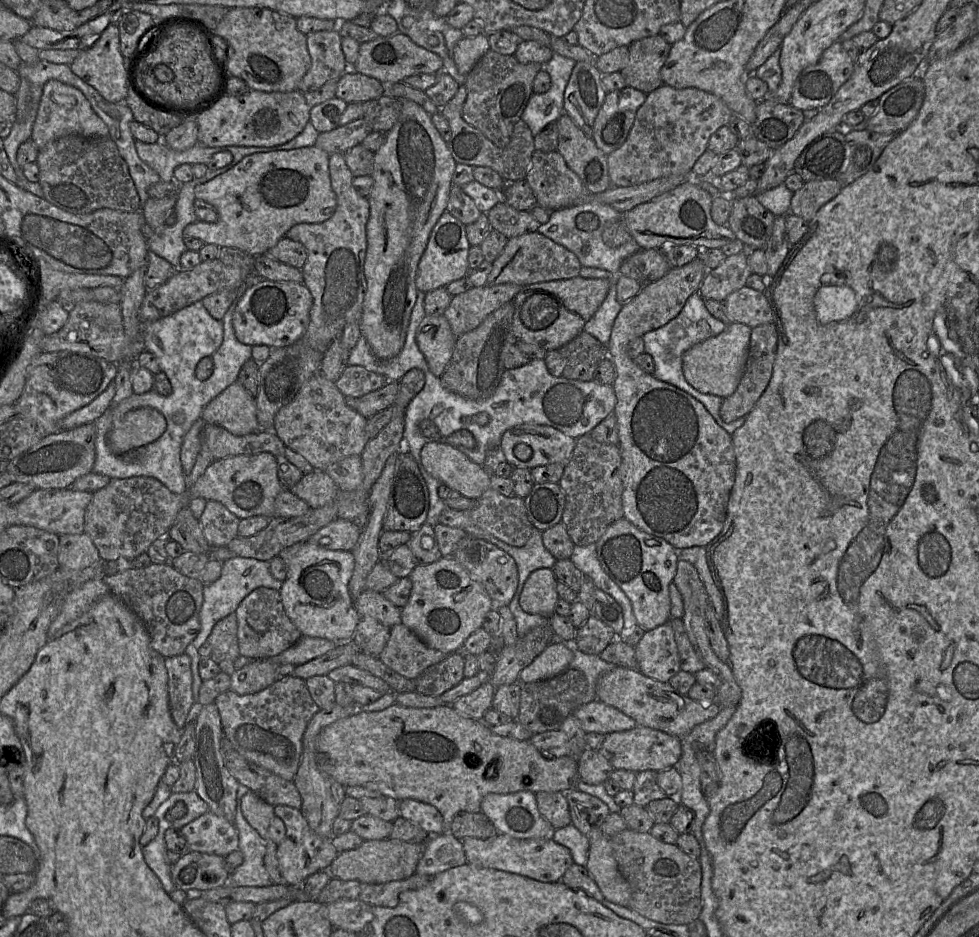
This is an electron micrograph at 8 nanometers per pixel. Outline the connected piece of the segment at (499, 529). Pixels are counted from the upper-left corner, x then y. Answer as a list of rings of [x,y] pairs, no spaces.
[[[489,487],[480,498],[476,499],[473,508],[467,510],[445,509],[439,517],[439,523],[453,528],[460,528],[468,535],[479,535],[480,530],[513,547],[522,547],[532,535],[533,525],[528,519],[524,499],[516,496],[504,496]]]

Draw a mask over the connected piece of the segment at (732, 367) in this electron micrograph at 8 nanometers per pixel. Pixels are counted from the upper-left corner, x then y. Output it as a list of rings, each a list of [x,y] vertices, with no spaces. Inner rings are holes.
[[[733,322],[725,330],[687,350],[682,357],[683,374],[687,382],[704,394],[726,398],[737,389],[744,373],[752,328]]]

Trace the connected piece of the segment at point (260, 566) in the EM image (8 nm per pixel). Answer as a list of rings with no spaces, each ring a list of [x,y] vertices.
[[[235,557],[228,559],[222,563],[221,576],[215,582],[205,585],[203,589],[203,605],[200,611],[200,624],[201,628],[197,637],[186,647],[185,653],[191,660],[191,672],[193,677],[192,692],[194,698],[194,704],[192,705],[190,712],[186,718],[185,725],[190,722],[196,722],[200,710],[203,705],[199,703],[199,690],[203,680],[199,675],[199,662],[200,655],[198,650],[207,642],[208,637],[215,624],[227,617],[228,615],[235,613],[237,607],[241,601],[258,587],[267,587],[280,592],[283,582],[275,579],[270,572],[270,562],[261,561],[254,558]]]

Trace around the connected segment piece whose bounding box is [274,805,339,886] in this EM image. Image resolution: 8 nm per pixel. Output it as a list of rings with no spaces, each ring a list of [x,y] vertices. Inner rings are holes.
[[[277,805],[274,806],[274,812],[286,827],[285,838],[277,847],[277,859],[283,882],[290,886],[302,886],[309,876],[328,869],[339,852],[333,846],[331,838],[321,837],[309,827],[301,810]]]

